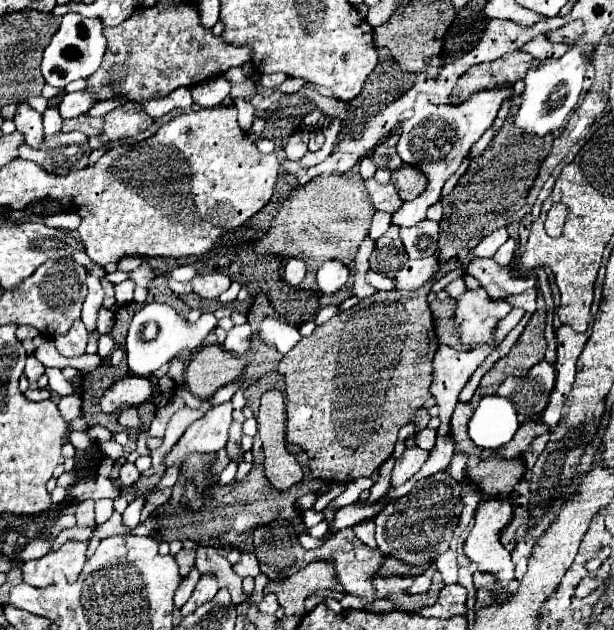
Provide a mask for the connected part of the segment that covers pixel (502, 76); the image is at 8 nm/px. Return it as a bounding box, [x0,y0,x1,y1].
[450,50,538,104]

